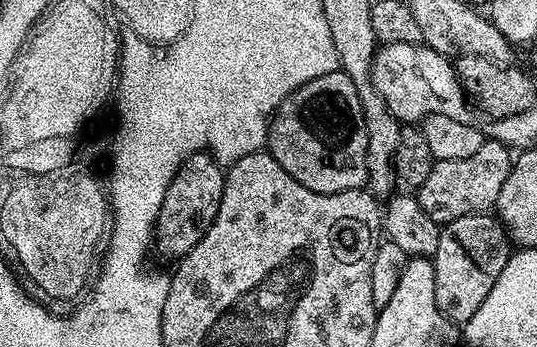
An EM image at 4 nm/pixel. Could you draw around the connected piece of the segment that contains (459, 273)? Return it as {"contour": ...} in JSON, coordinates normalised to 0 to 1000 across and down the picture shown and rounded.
{"contour":[[[918,614],[873,617],[857,622],[857,634],[842,634],[829,643],[816,666],[812,692],[812,726],[806,738],[808,781],[812,784],[812,876],[819,888],[825,919],[838,916],[851,934],[866,934],[879,922],[886,888],[901,876],[901,853],[916,841],[916,818],[939,784],[939,761],[946,761],[953,729],[953,700],[942,680],[942,663]]]}

